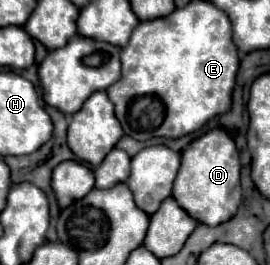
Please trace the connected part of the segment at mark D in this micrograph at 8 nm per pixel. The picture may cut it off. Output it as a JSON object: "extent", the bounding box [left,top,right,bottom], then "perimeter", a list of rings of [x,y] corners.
{"extent":[172,129,240,227],"perimeter":[[[210,129],[202,137],[194,139],[184,151],[182,151],[182,165],[174,179],[172,197],[178,201],[178,205],[188,211],[192,219],[198,223],[216,227],[224,221],[228,221],[240,201],[240,161],[238,161],[238,149],[234,139],[224,129]]]}

